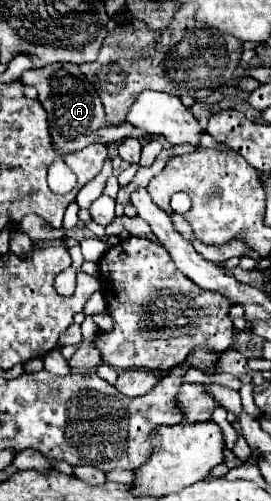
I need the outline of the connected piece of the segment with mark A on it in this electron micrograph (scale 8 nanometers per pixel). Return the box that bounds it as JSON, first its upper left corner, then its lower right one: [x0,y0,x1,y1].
[20,63,134,155]

